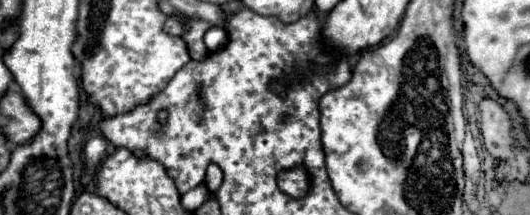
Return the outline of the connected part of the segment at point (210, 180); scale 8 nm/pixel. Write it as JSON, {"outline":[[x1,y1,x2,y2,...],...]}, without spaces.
{"outline":[[209,163,207,173,205,173,205,183,207,183,209,191,213,193,213,197,215,197,217,189,221,187,221,181,223,181,223,171,221,171,221,169,219,169,215,163]]}

